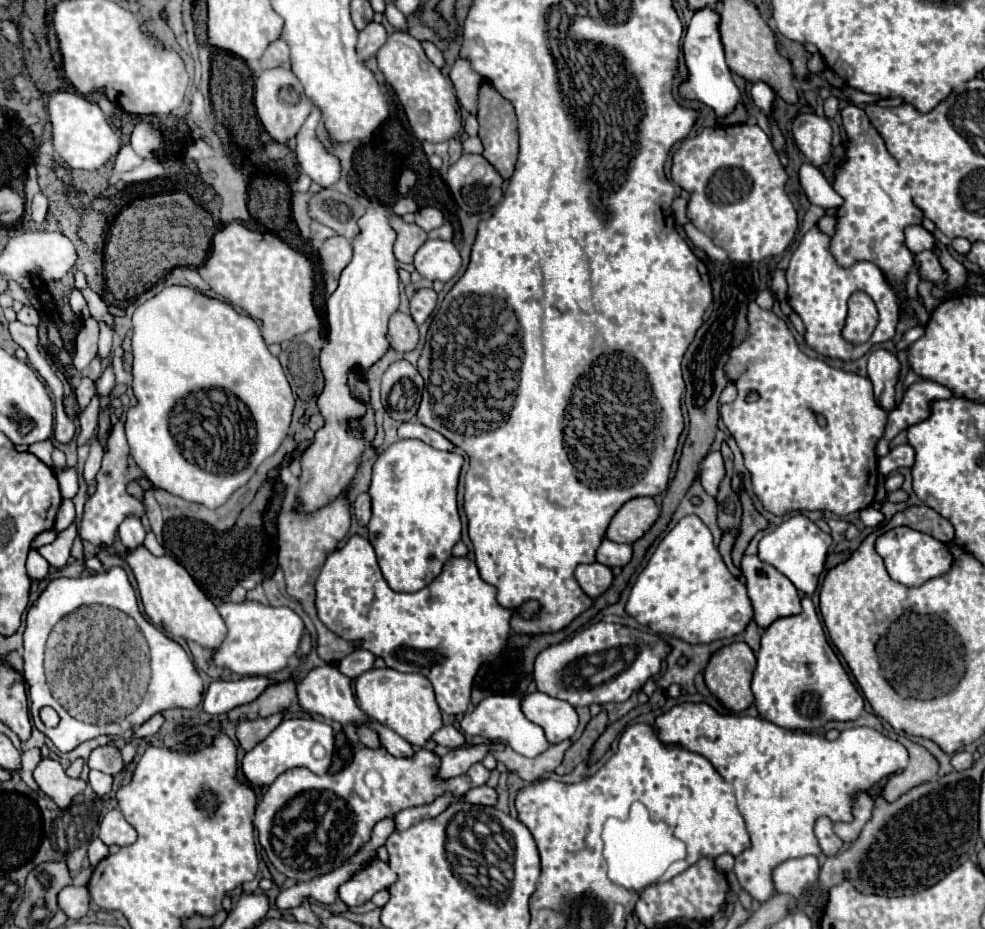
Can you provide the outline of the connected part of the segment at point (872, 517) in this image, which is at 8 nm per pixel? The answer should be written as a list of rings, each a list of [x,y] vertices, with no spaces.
[[[864,509],[864,511],[860,511],[860,519],[866,527],[876,527],[878,523],[884,521],[884,513],[876,511],[876,509]]]

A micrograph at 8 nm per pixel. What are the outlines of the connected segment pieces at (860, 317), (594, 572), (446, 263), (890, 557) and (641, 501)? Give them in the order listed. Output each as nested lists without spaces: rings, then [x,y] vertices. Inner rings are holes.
[[[854,293],[848,301],[848,319],[844,327],[844,337],[850,343],[864,343],[876,327],[876,305],[866,293]]]
[[[602,563],[578,565],[574,575],[576,575],[576,581],[580,583],[582,591],[592,599],[600,597],[612,585],[612,571],[610,571],[610,567],[606,567]]]
[[[428,239],[414,257],[416,271],[430,281],[450,281],[462,267],[462,257],[452,241]]]
[[[896,527],[896,529],[880,535],[876,541],[876,551],[884,559],[890,577],[908,587],[922,585],[924,581],[928,581],[932,577],[944,575],[952,567],[952,555],[944,543],[932,539],[930,535],[908,529],[908,527]]]
[[[652,497],[630,499],[610,521],[606,537],[616,543],[632,545],[654,525],[658,515],[660,515],[660,509]]]

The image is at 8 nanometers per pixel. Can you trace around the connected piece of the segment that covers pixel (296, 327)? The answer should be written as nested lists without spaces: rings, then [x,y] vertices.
[[[238,221],[228,223],[214,235],[210,257],[198,267],[198,273],[218,297],[262,323],[262,337],[268,345],[320,327],[312,303],[314,263],[272,233],[250,231]]]

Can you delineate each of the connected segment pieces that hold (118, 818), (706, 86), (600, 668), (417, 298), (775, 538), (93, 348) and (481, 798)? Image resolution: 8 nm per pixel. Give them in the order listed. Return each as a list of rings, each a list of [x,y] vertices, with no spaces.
[[[112,809],[100,821],[98,837],[106,845],[130,845],[136,841],[136,831],[118,809]]]
[[[706,5],[692,13],[692,19],[690,19],[684,39],[682,39],[682,51],[684,51],[684,61],[686,61],[686,69],[688,69],[688,79],[680,83],[678,91],[680,91],[682,99],[692,99],[692,101],[704,103],[720,119],[720,117],[730,115],[736,109],[736,105],[742,101],[742,95],[732,79],[728,65],[726,65],[724,45],[720,41],[718,27],[720,27],[720,13],[714,7]]]
[[[598,621],[572,639],[544,649],[536,657],[536,689],[550,697],[572,697],[574,707],[622,703],[660,671],[660,663],[668,651],[668,645],[656,635]]]
[[[420,289],[420,291],[416,291],[416,295],[410,301],[410,315],[418,325],[422,325],[430,317],[434,307],[436,307],[436,291]]]
[[[796,513],[760,539],[758,557],[764,563],[770,563],[772,567],[776,567],[782,575],[786,575],[798,591],[804,591],[806,595],[812,595],[818,587],[820,573],[824,571],[824,561],[826,561],[830,545],[832,545],[832,537],[828,533],[824,533],[806,515]]]
[[[88,319],[84,323],[84,327],[80,329],[80,333],[76,337],[76,355],[74,355],[74,367],[78,371],[82,371],[96,357],[98,333],[100,333],[100,329],[94,319]]]
[[[482,785],[482,787],[476,787],[476,789],[470,789],[466,795],[464,795],[464,801],[466,803],[472,803],[472,805],[494,805],[496,803],[496,791],[488,785]]]

